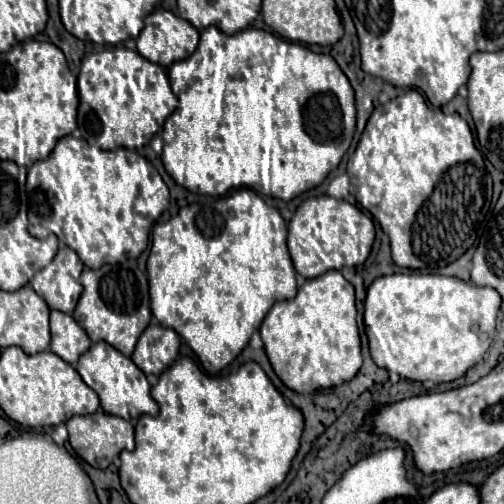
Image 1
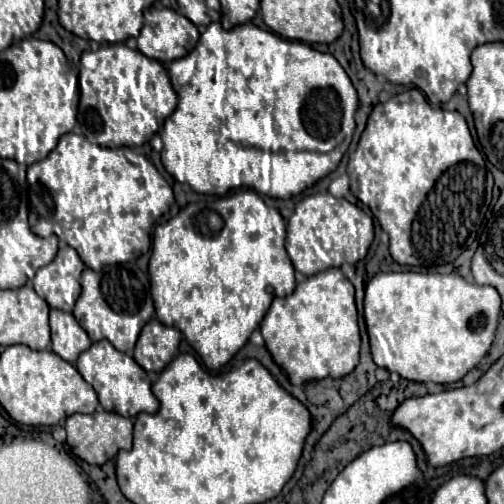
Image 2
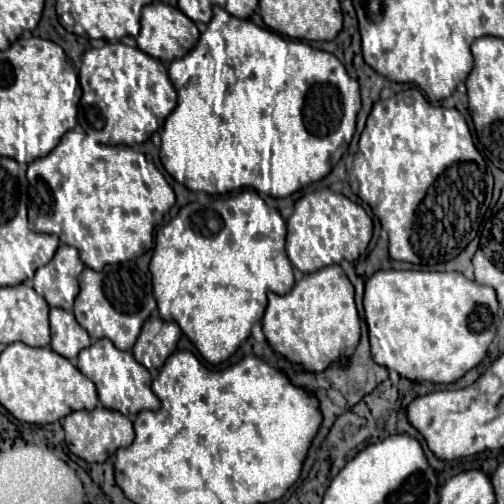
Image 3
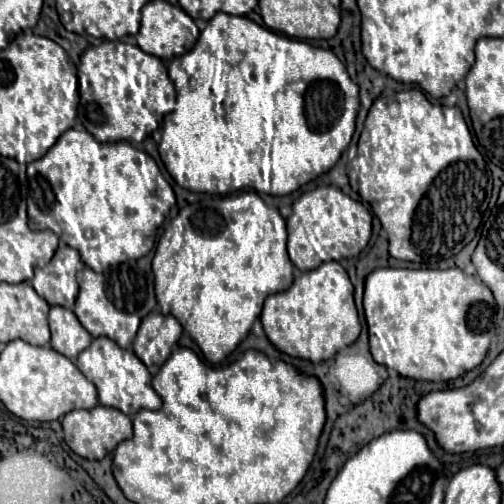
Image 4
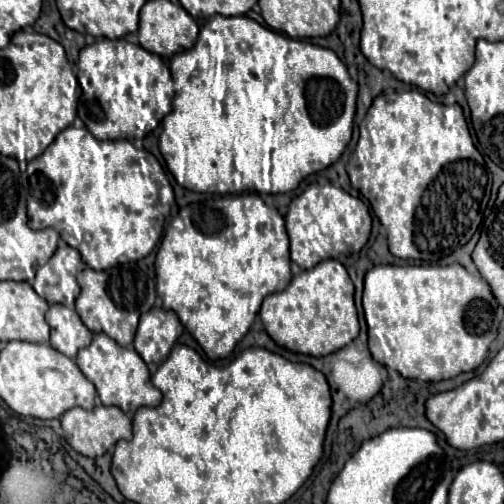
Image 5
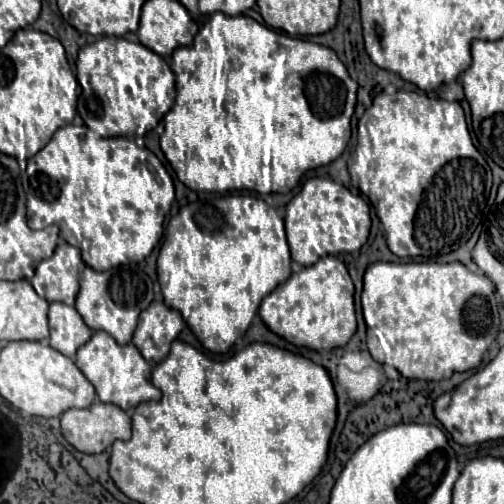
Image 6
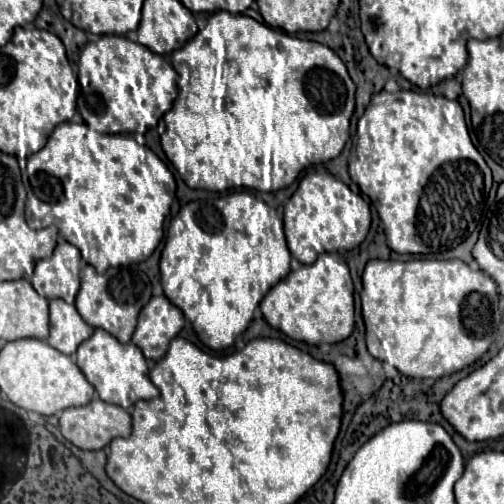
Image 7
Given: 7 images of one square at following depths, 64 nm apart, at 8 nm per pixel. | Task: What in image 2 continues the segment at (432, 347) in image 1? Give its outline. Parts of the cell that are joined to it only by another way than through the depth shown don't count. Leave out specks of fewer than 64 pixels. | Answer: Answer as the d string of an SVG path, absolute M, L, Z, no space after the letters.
M378 272L366 284L364 318L370 336L372 358L380 368L398 372L414 382L458 382L488 352L500 314L500 296L492 286L466 282L460 274L420 274L420 272Z

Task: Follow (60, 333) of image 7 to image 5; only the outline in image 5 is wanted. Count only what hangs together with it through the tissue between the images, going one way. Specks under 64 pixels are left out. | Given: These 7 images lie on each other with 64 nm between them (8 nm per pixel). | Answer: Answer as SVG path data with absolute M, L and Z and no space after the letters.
M52 304L46 320L50 324L50 346L72 360L80 348L92 342L94 334L84 326L80 316L64 304Z

